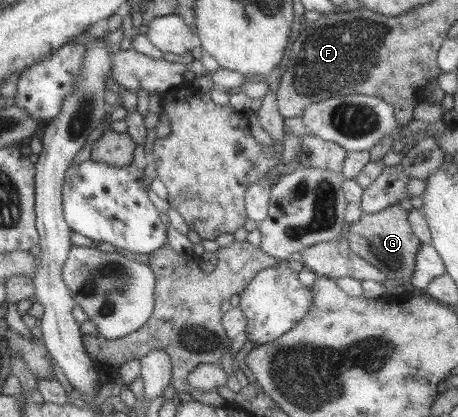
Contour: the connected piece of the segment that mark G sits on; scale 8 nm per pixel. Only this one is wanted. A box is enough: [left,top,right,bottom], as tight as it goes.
[343,204,421,286]

